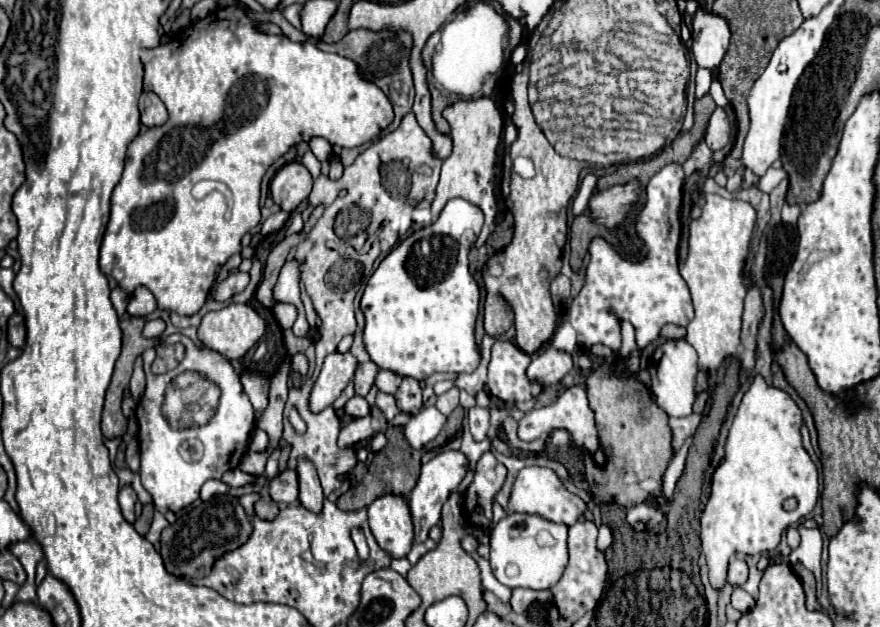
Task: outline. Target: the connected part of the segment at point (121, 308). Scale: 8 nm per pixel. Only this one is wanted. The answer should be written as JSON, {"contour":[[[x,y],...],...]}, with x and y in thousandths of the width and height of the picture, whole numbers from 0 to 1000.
{"contour":[[[136,458],[127,461],[127,486],[130,486],[134,506],[139,506],[143,499],[143,490],[145,490],[145,467]]]}

